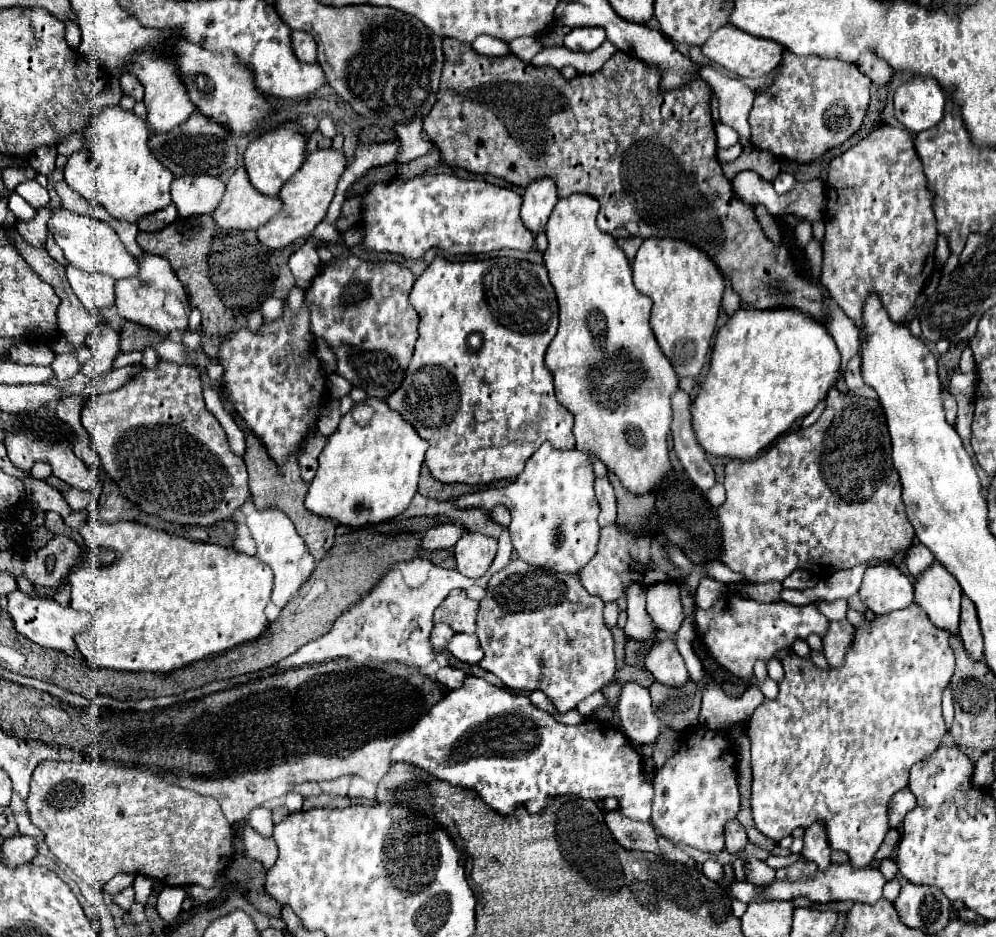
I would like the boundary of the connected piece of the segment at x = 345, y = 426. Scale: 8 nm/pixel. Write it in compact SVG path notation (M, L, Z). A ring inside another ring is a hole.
M372 401L370 407L372 415L364 423L352 413L342 417L318 457L320 467L306 495L306 507L312 513L352 527L390 521L410 505L418 491L418 473L424 463L424 453L430 447L386 401Z

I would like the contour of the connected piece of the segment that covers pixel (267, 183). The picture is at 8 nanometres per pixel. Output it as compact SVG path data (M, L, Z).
M284 121L272 129L260 131L260 135L248 145L244 153L244 165L248 171L248 177L252 185L264 193L276 197L282 189L282 185L298 171L298 167L306 159L306 141L308 135L302 131L302 125L298 121Z

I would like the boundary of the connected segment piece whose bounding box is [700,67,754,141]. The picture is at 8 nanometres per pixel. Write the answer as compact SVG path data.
M700 67L700 69L702 69L702 79L710 81L710 87L718 99L720 123L738 131L740 141L748 141L750 137L748 113L752 109L754 91L746 87L742 79L722 75L710 67Z

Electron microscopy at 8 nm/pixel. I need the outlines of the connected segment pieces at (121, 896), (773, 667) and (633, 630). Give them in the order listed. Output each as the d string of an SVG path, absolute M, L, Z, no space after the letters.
M124 889L124 891L116 893L116 895L114 895L114 901L116 901L124 911L128 911L128 907L130 907L132 901L134 901L134 889Z
M772 659L772 661L768 661L768 677L770 679L774 679L776 683L780 683L782 681L782 677L784 677L784 667L782 667L782 661L780 659Z
M634 583L626 589L626 601L628 601L628 623L624 627L626 637L632 639L650 639L656 633L656 625L652 623L650 615L646 613L646 587Z

